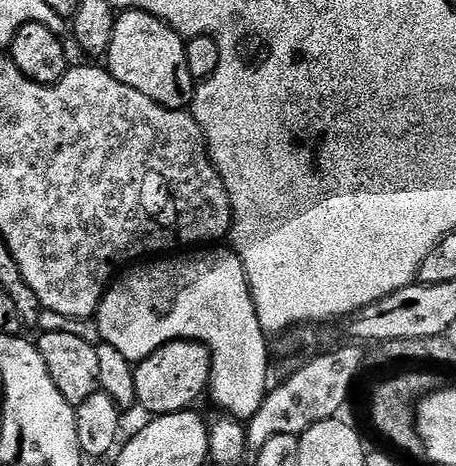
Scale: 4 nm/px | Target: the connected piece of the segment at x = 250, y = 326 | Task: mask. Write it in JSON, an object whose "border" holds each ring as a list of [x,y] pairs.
{"border":[[[229,247],[214,249],[217,249],[214,253],[193,251],[190,252],[193,253],[190,257],[165,255],[130,268],[130,273],[122,281],[117,279],[110,284],[100,307],[97,308],[95,320],[101,332],[102,342],[127,355],[158,349],[168,341],[201,342],[213,355],[208,396],[213,396],[213,401],[221,408],[222,414],[248,419],[256,415],[259,407],[263,407],[265,395],[271,388],[269,345],[265,342],[267,334],[257,318],[253,293],[249,290],[249,280],[240,257]]]}

